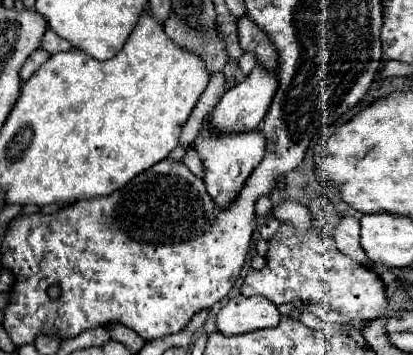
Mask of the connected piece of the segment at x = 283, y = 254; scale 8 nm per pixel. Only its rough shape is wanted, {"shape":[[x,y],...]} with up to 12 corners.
{"shape":[[331,204],[311,232],[281,224],[243,296],[387,316],[375,270],[341,254]]}

